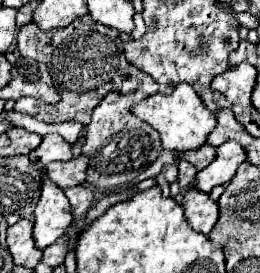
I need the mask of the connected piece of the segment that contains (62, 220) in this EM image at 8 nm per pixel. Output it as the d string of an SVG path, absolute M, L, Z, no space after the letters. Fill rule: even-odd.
M42 172L42 174L44 174L42 196L34 210L34 216L36 216L34 240L40 250L54 244L74 220L74 216L68 208L68 198L64 196L64 190L60 186L56 186L46 176L46 172Z

